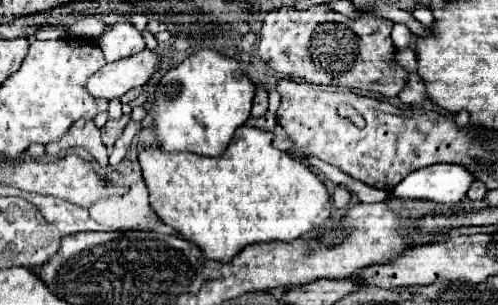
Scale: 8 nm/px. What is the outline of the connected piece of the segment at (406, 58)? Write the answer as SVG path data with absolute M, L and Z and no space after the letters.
M411 48L399 50L399 52L395 54L395 60L397 60L397 62L399 62L407 72L417 74L417 56L415 56L415 52L413 52Z

